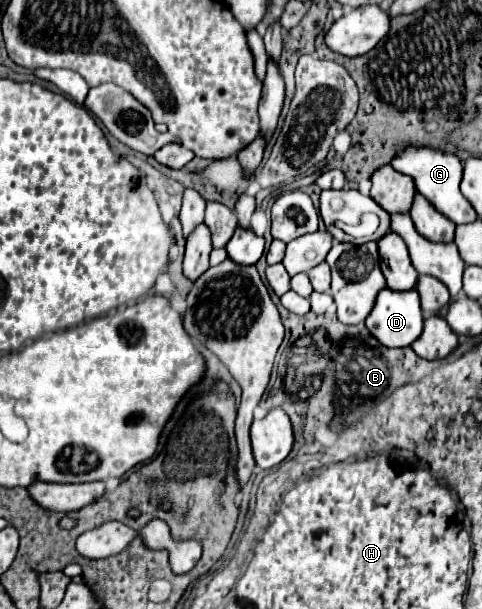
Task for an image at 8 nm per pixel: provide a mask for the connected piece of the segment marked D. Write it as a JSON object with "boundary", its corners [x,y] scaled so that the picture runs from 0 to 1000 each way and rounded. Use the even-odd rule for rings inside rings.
{"boundary":[[[797,473],[780,506],[772,506],[772,516],[759,522],[759,539],[805,571],[851,568],[876,548],[867,479],[817,479]]]}

